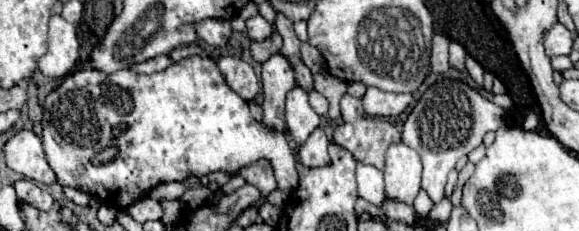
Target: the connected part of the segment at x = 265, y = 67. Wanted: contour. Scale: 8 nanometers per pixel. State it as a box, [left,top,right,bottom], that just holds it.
[262,54,296,132]

